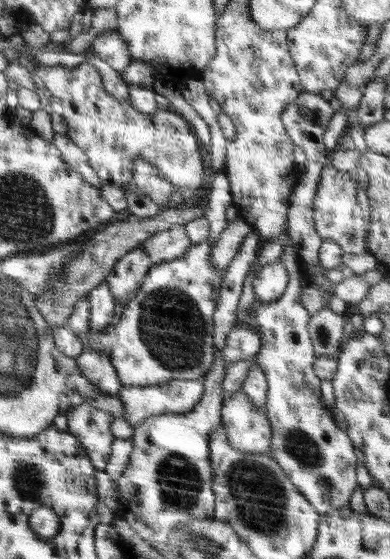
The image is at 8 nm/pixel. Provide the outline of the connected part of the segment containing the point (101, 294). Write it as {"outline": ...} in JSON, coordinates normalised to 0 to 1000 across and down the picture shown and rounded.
{"outline":[[[251,508],[221,531],[231,544],[228,596],[267,596],[292,571],[292,530],[277,508]]]}

